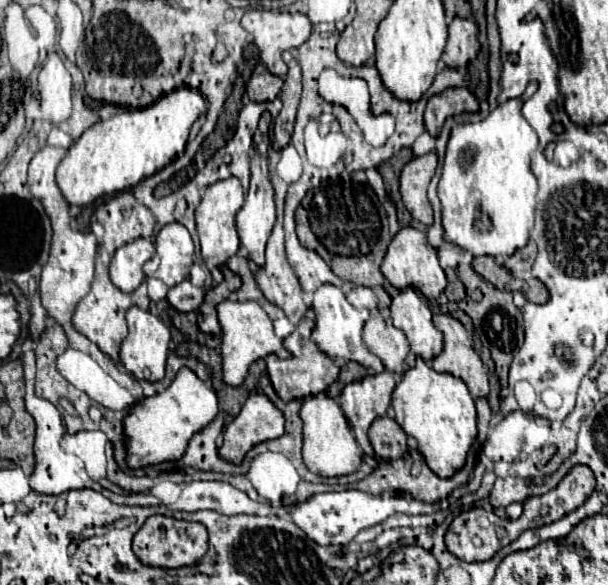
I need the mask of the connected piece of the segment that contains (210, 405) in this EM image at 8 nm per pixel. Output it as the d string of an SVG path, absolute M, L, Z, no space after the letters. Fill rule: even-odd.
M180 369L174 381L162 393L140 399L130 407L130 413L122 419L128 467L138 469L164 461L178 461L184 455L192 435L212 423L216 415L216 391L206 387L204 381L200 381L192 369Z

